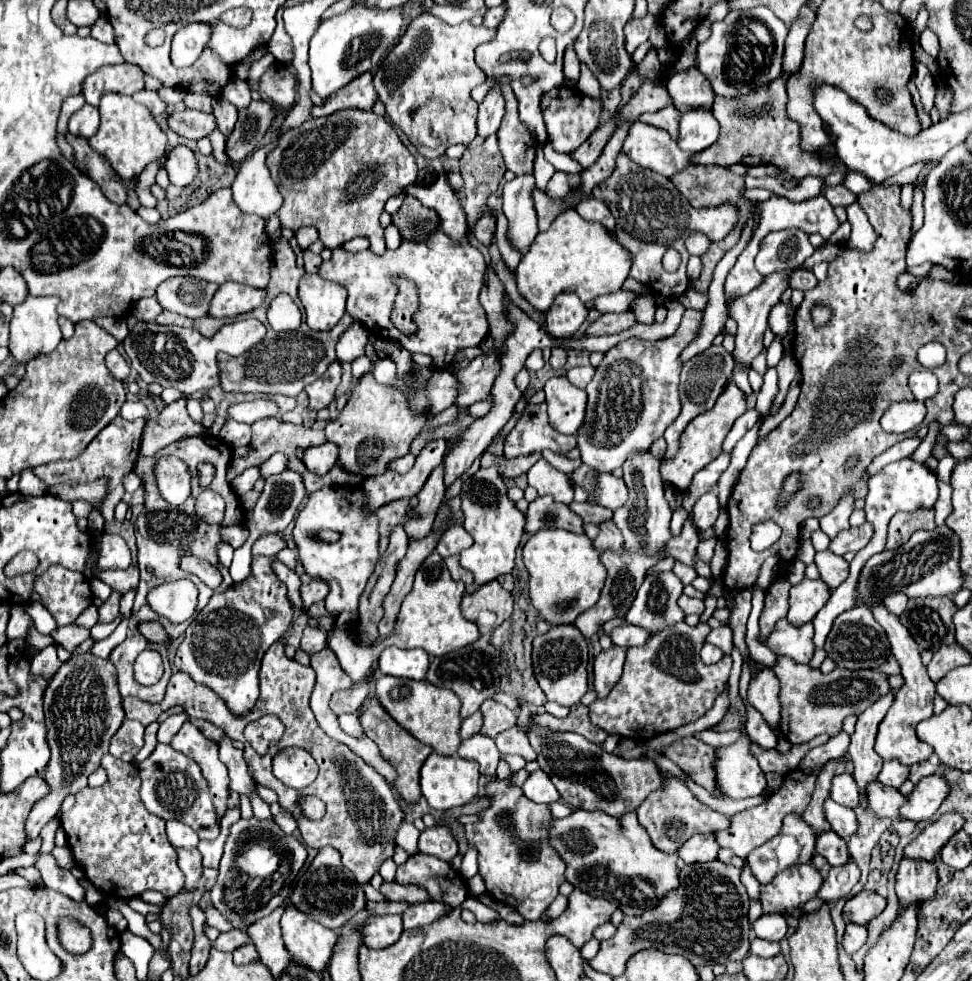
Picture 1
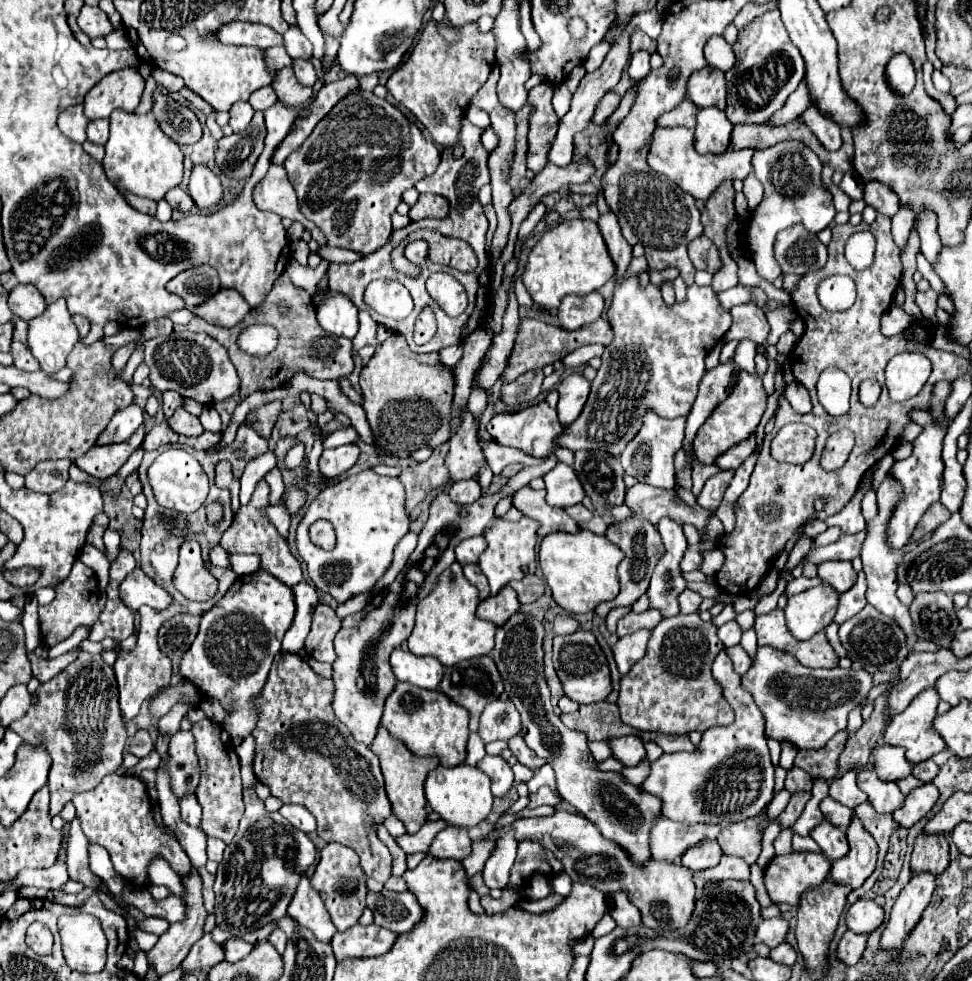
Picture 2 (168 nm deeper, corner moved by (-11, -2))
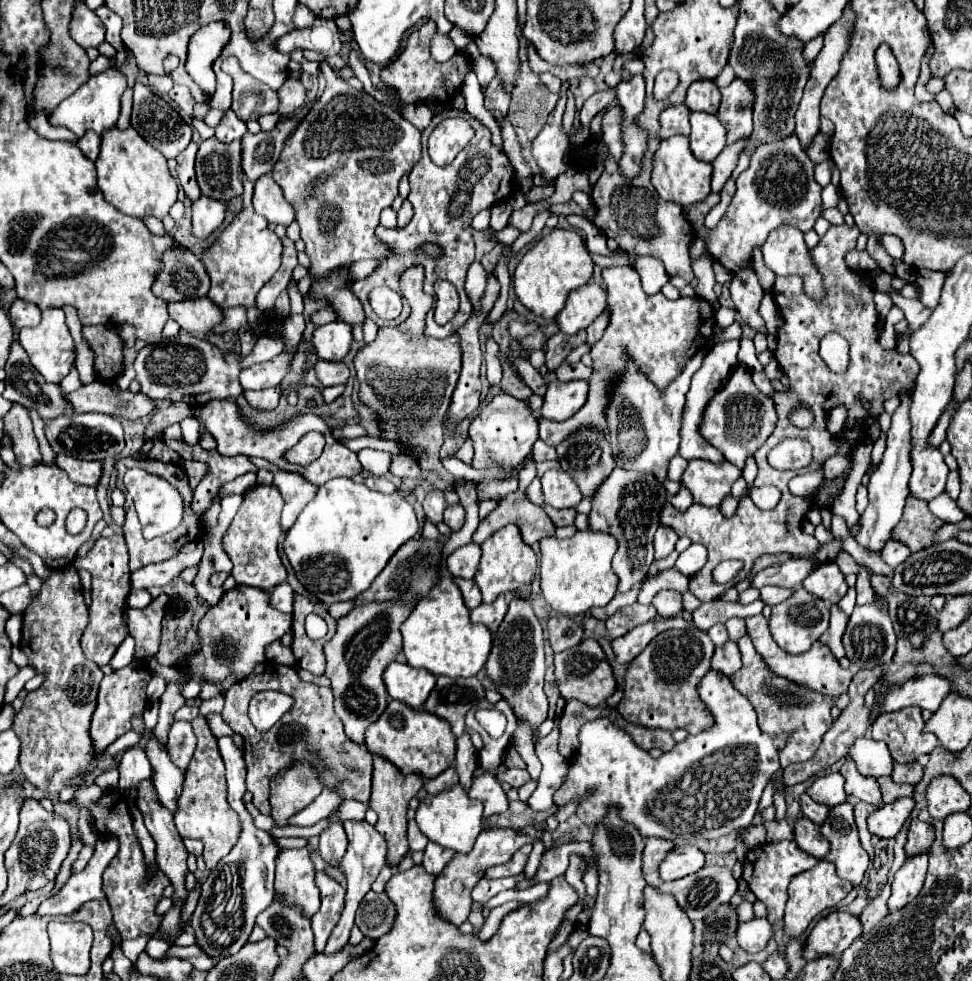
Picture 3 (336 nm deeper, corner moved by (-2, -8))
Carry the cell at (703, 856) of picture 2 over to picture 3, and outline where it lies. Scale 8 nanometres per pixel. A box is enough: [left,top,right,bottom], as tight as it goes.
[659,844,705,882]

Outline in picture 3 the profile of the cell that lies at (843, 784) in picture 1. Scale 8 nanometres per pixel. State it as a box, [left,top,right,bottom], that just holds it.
[807,774,847,806]

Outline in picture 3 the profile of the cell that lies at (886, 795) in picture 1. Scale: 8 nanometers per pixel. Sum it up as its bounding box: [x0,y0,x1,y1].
[841,760,883,806]

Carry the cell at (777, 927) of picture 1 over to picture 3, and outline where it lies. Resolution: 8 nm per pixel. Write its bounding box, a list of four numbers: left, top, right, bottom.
[737,918,773,952]

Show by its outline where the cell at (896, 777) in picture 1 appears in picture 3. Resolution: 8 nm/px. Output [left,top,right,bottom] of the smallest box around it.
[849,738,893,778]

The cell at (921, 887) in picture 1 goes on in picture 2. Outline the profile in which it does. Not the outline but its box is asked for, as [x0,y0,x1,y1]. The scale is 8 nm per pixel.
[910,832,950,874]

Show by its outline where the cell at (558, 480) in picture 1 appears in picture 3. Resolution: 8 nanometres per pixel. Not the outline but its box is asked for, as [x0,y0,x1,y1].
[541,470,583,508]

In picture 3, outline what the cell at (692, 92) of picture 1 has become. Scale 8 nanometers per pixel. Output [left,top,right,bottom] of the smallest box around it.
[685,80,721,114]

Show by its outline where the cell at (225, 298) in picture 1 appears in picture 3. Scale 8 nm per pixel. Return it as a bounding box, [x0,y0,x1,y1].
[169,296,223,336]

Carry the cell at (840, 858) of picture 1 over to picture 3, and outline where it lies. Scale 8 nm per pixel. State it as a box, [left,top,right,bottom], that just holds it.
[793,818,831,860]

